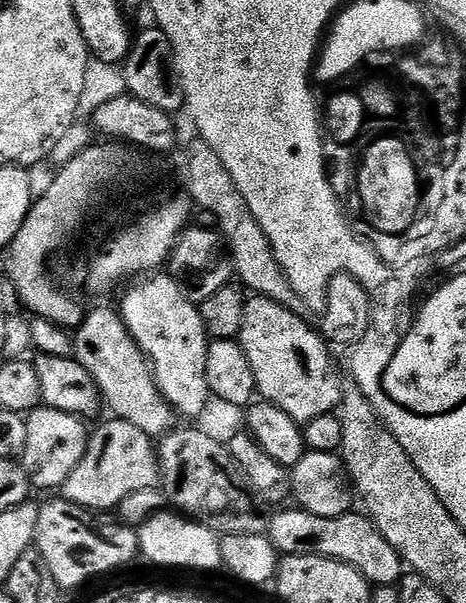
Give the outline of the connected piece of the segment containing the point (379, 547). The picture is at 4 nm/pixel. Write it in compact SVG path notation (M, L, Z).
M291 506L286 512L272 513L267 535L278 553L285 556L326 556L359 570L359 574L369 579L370 585L395 583L403 569L400 554L395 546L391 546L391 542L387 542L387 538L383 538L368 515L356 516L355 513L350 510L339 517L317 517L297 506Z

